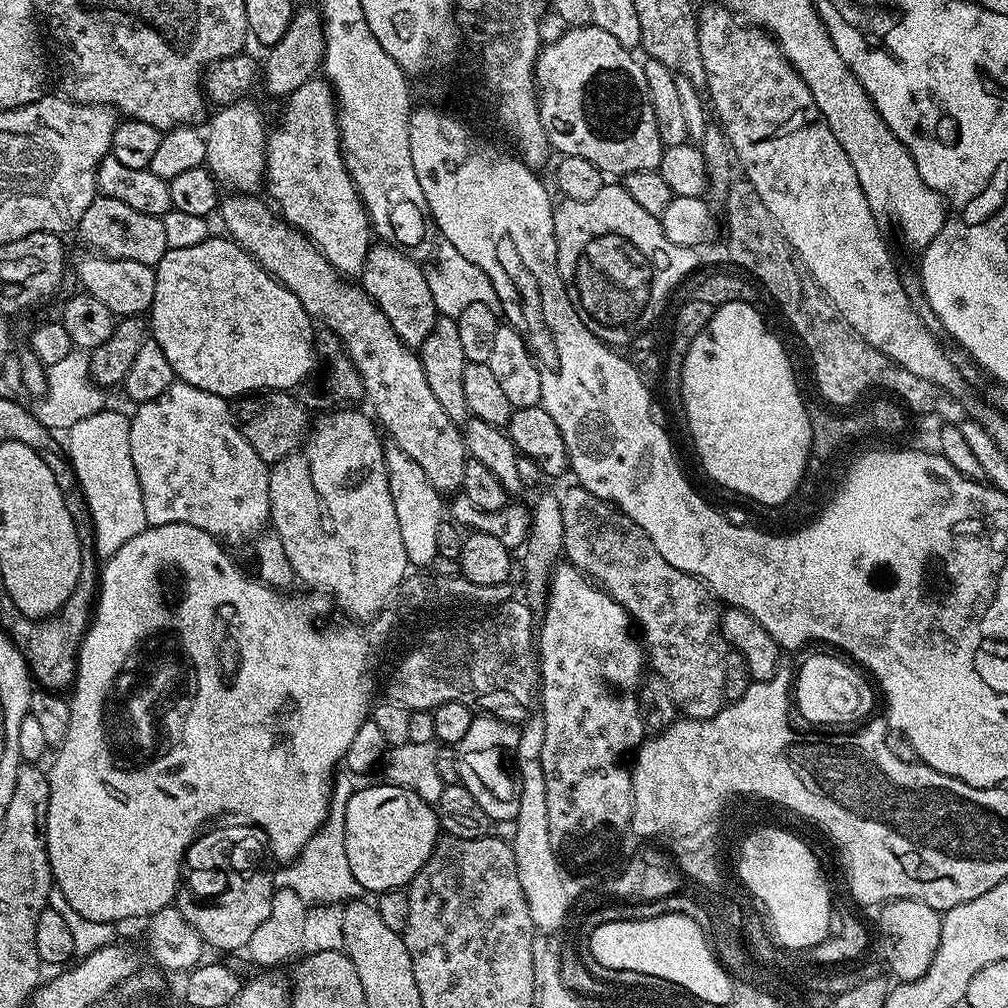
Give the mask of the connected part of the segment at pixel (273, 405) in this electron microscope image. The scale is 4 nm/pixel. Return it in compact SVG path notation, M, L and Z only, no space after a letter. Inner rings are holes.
M272 390L267 394L249 394L235 405L234 415L238 421L240 433L248 439L250 446L270 466L296 451L310 431L309 409L288 390Z

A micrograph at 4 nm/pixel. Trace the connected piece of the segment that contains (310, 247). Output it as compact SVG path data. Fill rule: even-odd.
M229 191L218 205L218 217L228 231L225 233L278 283L285 284L313 321L320 323L321 320L327 331L338 334L362 374L367 403L372 403L371 411L386 436L388 431L387 439L395 447L406 450L408 457L422 466L437 492L455 493L464 473L464 434L461 425L451 420L438 398L434 398L419 355L398 338L381 308L361 285L341 276L307 236L290 227L283 216L267 203L264 205L260 198L256 194Z

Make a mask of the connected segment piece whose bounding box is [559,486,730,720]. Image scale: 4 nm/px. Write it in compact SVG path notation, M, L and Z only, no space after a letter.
M579 486L571 487L559 493L563 555L567 563L573 564L579 572L595 580L632 617L632 623L642 637L651 671L666 682L677 709L689 720L705 720L718 714L726 703L722 682L726 682L726 654L730 649L720 632L722 612L716 597L698 577L670 566L670 562L666 562L666 558L662 558L662 554L654 550L654 542L646 538L642 526L622 514L616 505L600 500L590 494L590 490Z

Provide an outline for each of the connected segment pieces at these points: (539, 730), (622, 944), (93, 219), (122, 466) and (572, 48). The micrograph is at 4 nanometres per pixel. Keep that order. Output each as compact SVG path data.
M541 713L535 715L520 728L519 744L516 747L516 769L519 792L519 808L513 823L515 850L515 868L518 870L518 882L526 896L528 908L532 910L531 920L540 931L548 932L558 929L569 917L570 911L565 907L567 899L564 872L560 870L554 850L554 837L549 830L549 818L546 807L546 780L540 762L542 745L545 741L545 720Z
M667 910L660 916L648 917L645 920L639 918L633 918L633 920L631 920L631 918L625 918L621 924L608 924L606 926L606 930L596 932L596 936L594 938L594 950L596 951L596 956L601 956L605 963L613 964L613 966L620 966L622 970L638 970L638 974L648 974L653 975L656 978L668 979L670 982L677 983L678 986L682 986L689 994L697 996L698 999L701 999L704 1002L714 1003L717 1006L723 1006L732 1000L734 982L730 977L730 972L723 963L710 962L710 957L708 956L709 949L710 946L708 942L703 943L700 941L700 926L684 916L683 913L679 910Z
M97 195L96 200L90 202L90 210L82 214L78 233L92 247L89 249L95 250L99 255L154 266L167 254L170 247L168 228L164 223L161 217L141 214L139 210L126 206L126 202L118 202L118 198Z
M108 410L83 418L66 432L68 450L66 457L76 472L77 481L84 492L92 525L96 531L96 555L107 558L114 555L130 538L146 527L146 510L142 510L142 490L138 486L138 474L134 470L134 458L130 458L131 419L111 416Z
M588 23L580 27L569 27L568 31L562 34L556 42L550 42L543 45L540 52L536 55L536 71L534 73L534 87L536 89L536 101L538 102L538 114L542 120L544 133L548 139L549 145L553 149L557 148L560 156L577 156L578 158L586 158L586 162L594 162L594 166L598 166L600 171L605 174L611 174L613 177L623 178L628 172L634 170L657 170L660 167L660 159L664 153L665 146L658 138L658 122L654 122L654 106L650 102L650 90L646 86L646 74L644 73L644 65L638 59L635 60L633 53L629 49L622 46L622 42L618 42L618 38L613 38L610 34L606 34L606 30L602 30L597 24Z

